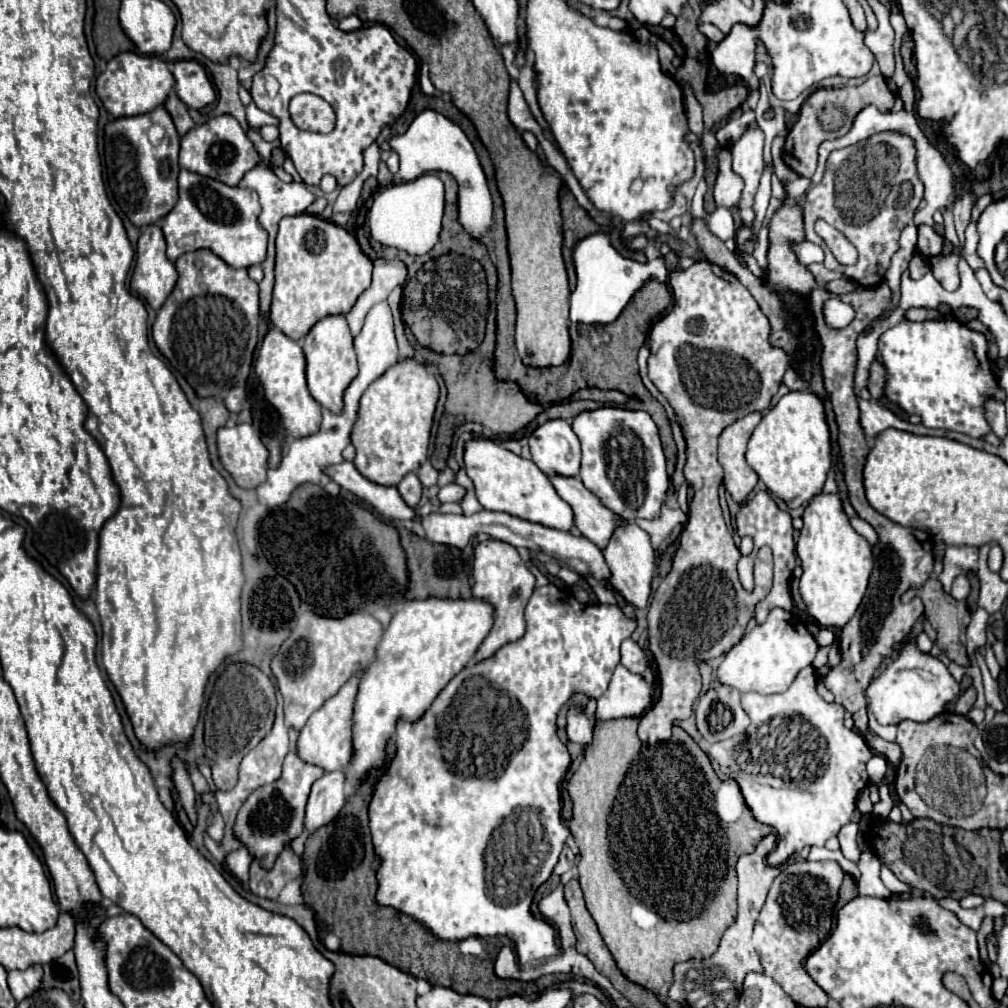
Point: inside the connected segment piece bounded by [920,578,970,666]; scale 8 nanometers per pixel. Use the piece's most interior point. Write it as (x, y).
(950, 617)

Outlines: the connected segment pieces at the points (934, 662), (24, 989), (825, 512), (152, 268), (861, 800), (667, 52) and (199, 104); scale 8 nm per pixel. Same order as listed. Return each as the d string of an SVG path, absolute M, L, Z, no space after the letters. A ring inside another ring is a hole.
M908 642L900 650L898 658L892 660L892 664L888 664L884 672L872 680L866 694L870 710L880 724L900 724L904 718L914 722L928 722L960 694L960 684L938 658L916 650L916 646Z
M30 966L26 970L8 970L8 986L16 1002L24 1000L34 990L38 990L40 980L42 980L42 966Z
M818 494L804 510L804 528L800 532L796 552L802 560L802 578L800 578L800 594L808 608L808 614L822 626L822 628L842 628L854 616L856 608L862 602L862 596L868 586L868 578L872 572L872 552L870 544L864 536L860 536L848 522L848 516L842 510L840 498L836 494Z
M158 224L142 230L136 252L136 266L130 280L132 292L144 298L154 310L160 310L178 280L174 264L166 258L166 240Z
M865 787L858 796L857 808L862 814L872 813L873 803L870 799L870 792L867 787Z
M658 40L656 42L656 48L658 48L658 56L660 56L660 64L662 64L662 70L670 76L676 74L676 68L672 66L672 58L674 58L674 50L664 42L664 40Z
M194 60L174 62L174 78L176 78L176 94L178 98L194 110L202 110L210 106L216 99L214 88L204 72L204 68Z

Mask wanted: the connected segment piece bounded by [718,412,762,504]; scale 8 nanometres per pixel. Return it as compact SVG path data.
M752 412L734 424L730 424L722 434L720 434L720 446L718 446L718 460L724 468L724 486L726 492L734 498L734 502L742 504L746 496L754 490L758 482L758 474L746 464L744 452L746 444L758 426L762 415Z

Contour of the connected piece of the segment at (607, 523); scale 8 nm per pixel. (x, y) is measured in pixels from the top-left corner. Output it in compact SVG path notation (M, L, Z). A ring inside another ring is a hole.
M550 476L556 492L572 506L576 528L584 538L594 542L600 550L606 548L606 542L610 542L614 530L628 520L614 514L610 508L606 508L598 496L594 496L578 476L564 478L564 476Z

